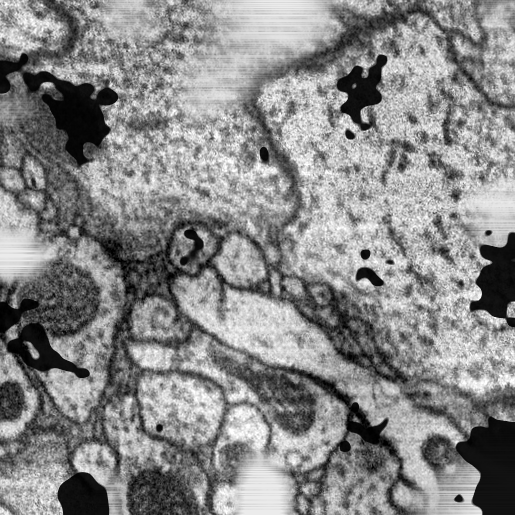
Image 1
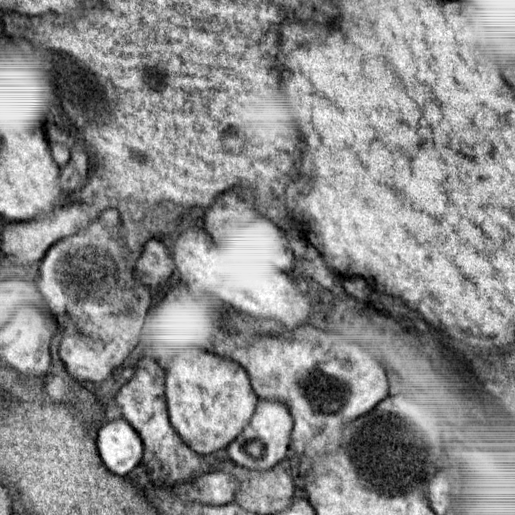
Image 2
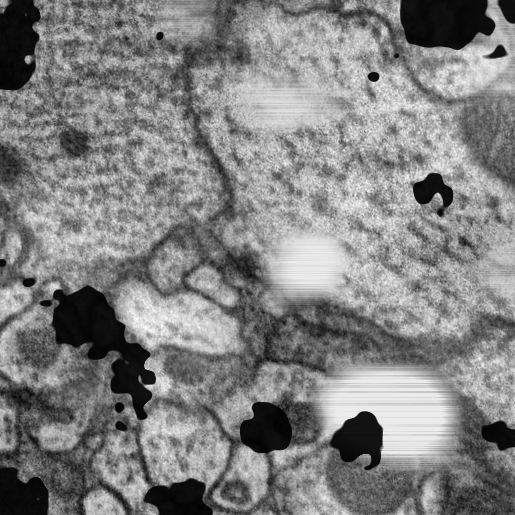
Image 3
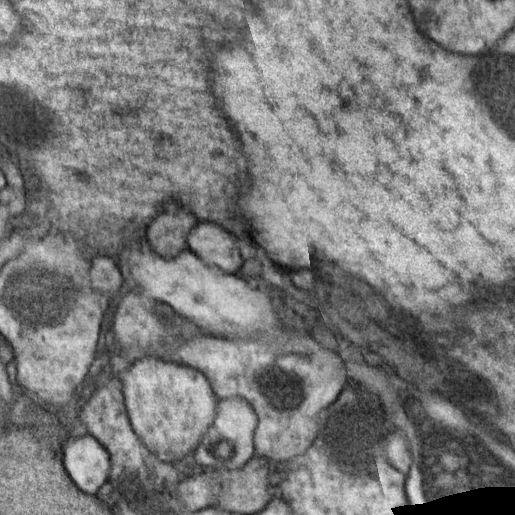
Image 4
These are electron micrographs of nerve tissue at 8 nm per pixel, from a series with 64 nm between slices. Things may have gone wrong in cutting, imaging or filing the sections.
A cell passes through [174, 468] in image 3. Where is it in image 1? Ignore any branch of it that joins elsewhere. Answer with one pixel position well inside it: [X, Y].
[185, 409]

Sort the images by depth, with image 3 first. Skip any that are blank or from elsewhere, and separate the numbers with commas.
3, 2, 4, 1

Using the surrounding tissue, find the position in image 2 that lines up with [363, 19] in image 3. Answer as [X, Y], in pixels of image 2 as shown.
[461, 6]

